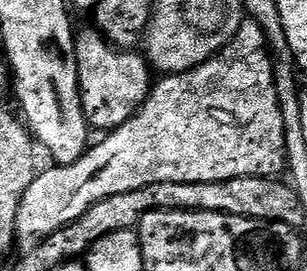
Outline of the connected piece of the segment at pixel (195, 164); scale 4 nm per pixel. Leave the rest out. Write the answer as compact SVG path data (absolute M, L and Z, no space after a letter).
M245 19L240 25L238 34L225 48L218 54L219 58L213 58L206 61L205 64L199 64L196 68L191 68L188 72L178 72L165 75L153 83L152 91L148 93L141 107L136 109L128 121L120 128L107 133L103 137L101 144L93 143L82 158L73 164L61 164L52 166L49 172L41 171L34 182L26 190L26 194L20 203L18 216L16 218L16 244L21 253L34 250L50 234L62 230L70 222L82 218L90 206L102 202L102 198L114 198L114 194L130 194L134 190L142 190L142 186L154 186L158 182L222 182L230 178L242 178L243 176L271 176L283 173L286 168L285 148L284 148L284 128L282 120L282 110L279 109L278 93L275 89L274 70L272 69L272 57L269 56L267 38L264 37L263 30L254 19Z

